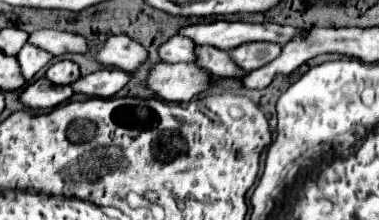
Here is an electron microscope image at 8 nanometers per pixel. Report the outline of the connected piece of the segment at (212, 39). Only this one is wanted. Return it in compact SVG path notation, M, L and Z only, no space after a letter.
M210 22L210 24L190 24L182 26L180 34L190 38L194 44L208 44L220 50L230 50L246 42L266 40L286 44L286 40L304 30L296 30L280 24L246 24L246 22Z

